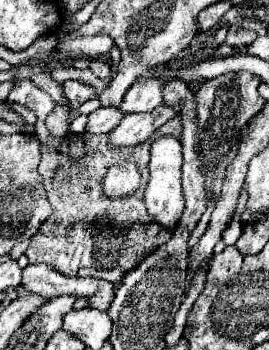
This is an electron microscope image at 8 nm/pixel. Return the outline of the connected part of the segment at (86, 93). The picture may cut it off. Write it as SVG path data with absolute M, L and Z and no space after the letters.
M66 80L64 82L64 96L66 96L70 108L76 110L80 104L94 98L96 92L94 92L94 88L90 84L84 84L80 80Z

